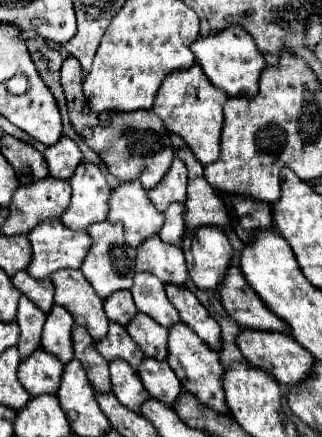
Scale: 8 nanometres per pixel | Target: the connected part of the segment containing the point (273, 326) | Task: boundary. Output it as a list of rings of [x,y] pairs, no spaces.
[[[231,265],[227,269],[219,287],[219,295],[227,315],[233,317],[241,327],[287,333],[287,325],[283,325],[283,321],[279,321],[279,317],[275,317],[263,305],[263,301],[259,301],[257,293],[247,285],[237,267]]]

